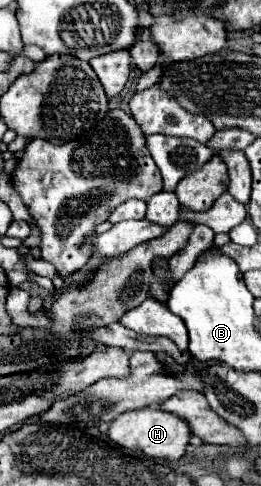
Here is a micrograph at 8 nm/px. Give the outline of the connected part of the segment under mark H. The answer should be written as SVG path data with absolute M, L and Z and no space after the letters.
M155 406L151 408L141 408L141 410L131 410L115 418L107 430L109 438L117 442L123 448L129 450L141 450L147 456L153 458L165 458L165 460L179 460L185 454L185 448L191 438L191 428L185 420L179 416L173 416L171 412L159 410Z

